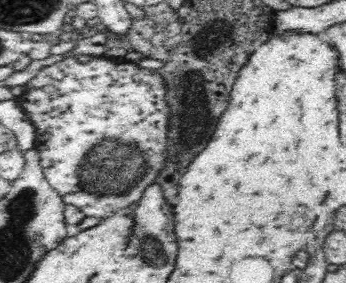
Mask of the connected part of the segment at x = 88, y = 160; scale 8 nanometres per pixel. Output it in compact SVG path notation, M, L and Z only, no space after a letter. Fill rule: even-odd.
M76 56L65 58L52 65L38 71L36 75L25 85L25 93L16 97L21 108L25 110L27 116L36 129L36 147L41 158L41 168L45 174L45 179L59 192L63 203L78 206L87 216L104 220L116 211L129 207L135 201L141 199L142 193L147 186L155 182L159 177L160 171L166 166L166 145L169 129L169 104L166 100L168 94L164 77L156 73L156 69L138 68L137 57L133 61L123 59L107 59L104 57L94 57L87 63L77 62Z

